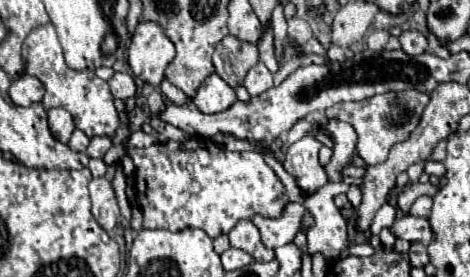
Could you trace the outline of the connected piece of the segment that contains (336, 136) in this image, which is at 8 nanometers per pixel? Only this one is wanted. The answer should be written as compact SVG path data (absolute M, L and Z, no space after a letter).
M328 119L324 123L324 129L328 131L328 137L334 143L334 153L328 165L324 167L330 181L342 181L342 169L350 165L350 159L356 155L354 147L358 143L358 135L350 123L342 123L340 119Z

